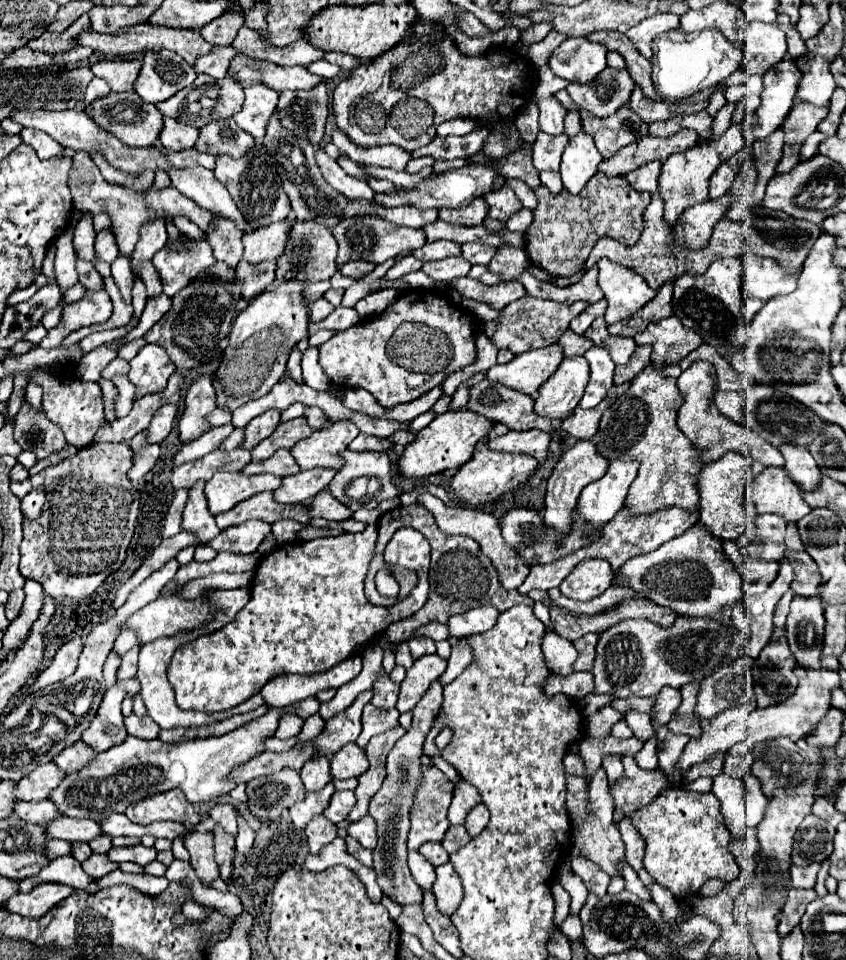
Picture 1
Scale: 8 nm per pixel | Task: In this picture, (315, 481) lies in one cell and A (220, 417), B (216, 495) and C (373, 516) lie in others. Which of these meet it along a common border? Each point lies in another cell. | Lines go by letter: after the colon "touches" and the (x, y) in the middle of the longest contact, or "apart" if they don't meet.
A: apart
B: touches (277, 486)
C: apart

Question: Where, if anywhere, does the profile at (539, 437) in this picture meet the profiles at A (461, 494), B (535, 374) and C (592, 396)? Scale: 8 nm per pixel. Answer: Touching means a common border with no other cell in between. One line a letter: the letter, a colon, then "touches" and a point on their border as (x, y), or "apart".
A: touches (511, 453)
B: apart
C: apart

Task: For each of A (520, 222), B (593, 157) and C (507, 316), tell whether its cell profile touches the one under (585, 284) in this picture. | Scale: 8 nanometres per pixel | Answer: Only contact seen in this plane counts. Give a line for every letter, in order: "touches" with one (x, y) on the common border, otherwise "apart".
A: apart
B: apart
C: touches (557, 302)

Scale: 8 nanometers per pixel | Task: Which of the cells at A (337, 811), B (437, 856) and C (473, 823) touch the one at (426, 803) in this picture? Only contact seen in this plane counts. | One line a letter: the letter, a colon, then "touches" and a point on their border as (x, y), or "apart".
A: apart
B: touches (428, 842)
C: apart

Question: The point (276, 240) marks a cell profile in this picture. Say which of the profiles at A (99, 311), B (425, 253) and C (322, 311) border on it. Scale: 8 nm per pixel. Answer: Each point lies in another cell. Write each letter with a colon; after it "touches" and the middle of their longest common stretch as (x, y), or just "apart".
A: apart
B: apart
C: apart

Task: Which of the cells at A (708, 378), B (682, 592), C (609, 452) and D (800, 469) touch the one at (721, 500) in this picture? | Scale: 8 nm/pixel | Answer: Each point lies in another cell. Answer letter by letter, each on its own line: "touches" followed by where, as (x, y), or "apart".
A: touches (725, 453)
B: touches (710, 530)
C: touches (695, 488)
D: apart

